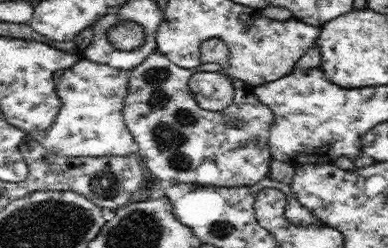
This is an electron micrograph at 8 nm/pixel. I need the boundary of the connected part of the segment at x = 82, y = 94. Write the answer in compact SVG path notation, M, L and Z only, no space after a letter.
M80 59L75 66L64 70L61 78L55 82L55 91L61 99L61 108L51 124L49 130L33 130L26 132L25 136L33 137L39 145L51 152L68 157L87 156L127 156L136 151L134 136L127 128L123 116L123 100L127 96L127 82L131 71L125 69L116 69L107 64L99 64L90 60Z

